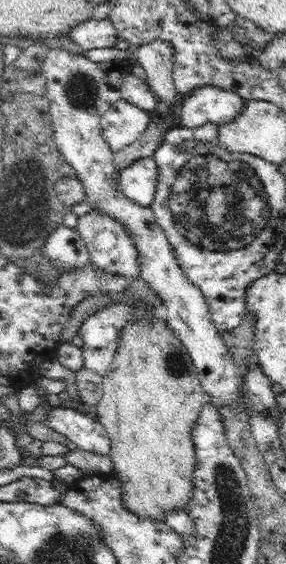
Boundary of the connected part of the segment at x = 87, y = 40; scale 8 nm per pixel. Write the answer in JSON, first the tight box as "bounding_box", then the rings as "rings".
{"bounding_box":[67,17,118,50],"rings":[[[95,17],[71,29],[67,39],[84,50],[114,47],[118,35],[112,20]]]}

